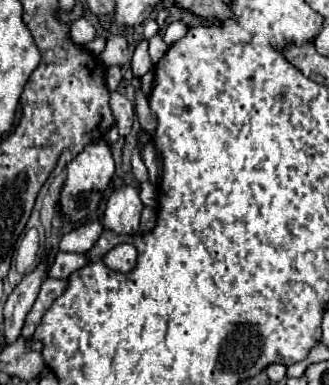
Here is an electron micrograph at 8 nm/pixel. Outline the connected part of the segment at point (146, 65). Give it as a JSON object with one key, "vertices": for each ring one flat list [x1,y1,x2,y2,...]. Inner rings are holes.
{"vertices":[[143,39,143,41,137,45,135,53,133,53,131,71,133,71,135,77,143,77,143,75,153,67,153,63,151,63,151,59,149,59,149,53,147,53,147,45,149,45,149,43]]}

